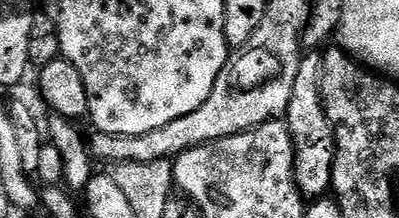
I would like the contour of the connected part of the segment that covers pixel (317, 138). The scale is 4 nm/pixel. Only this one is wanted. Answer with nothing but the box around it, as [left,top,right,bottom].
[285,52,335,196]

